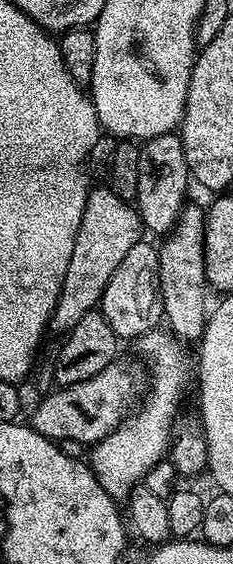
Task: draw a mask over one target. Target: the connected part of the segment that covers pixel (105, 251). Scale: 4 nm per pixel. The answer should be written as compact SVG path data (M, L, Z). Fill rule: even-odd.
M108 187L90 188L89 198L83 207L83 219L75 235L75 251L71 251L71 263L67 263L61 294L47 326L50 334L69 333L75 323L83 319L83 315L98 308L105 285L111 279L115 267L123 263L127 251L131 251L131 247L135 247L142 237L141 217L130 202L119 199L119 195L115 195Z

